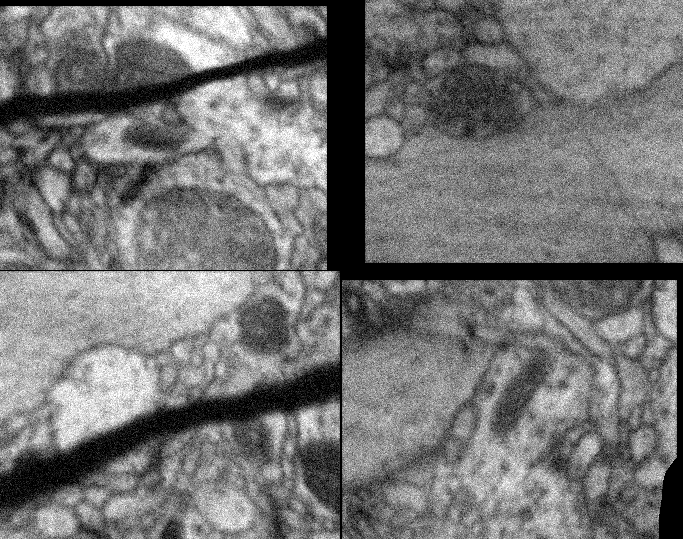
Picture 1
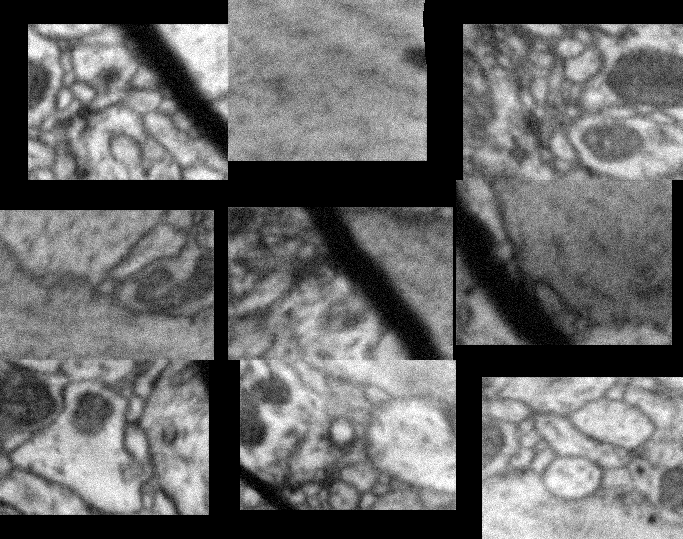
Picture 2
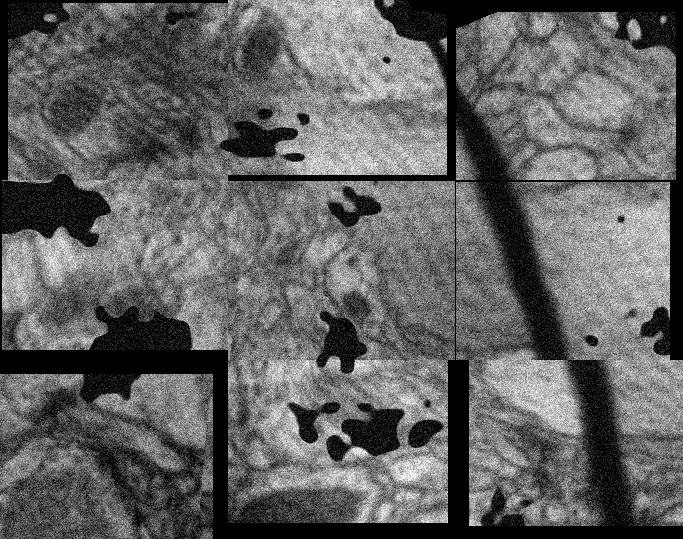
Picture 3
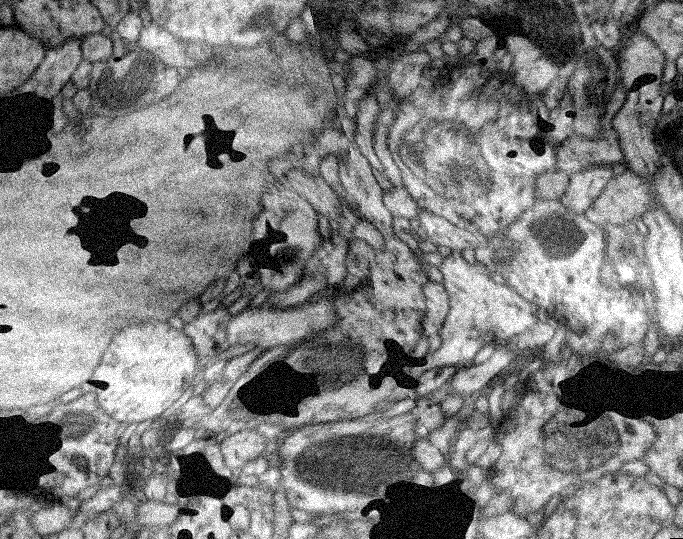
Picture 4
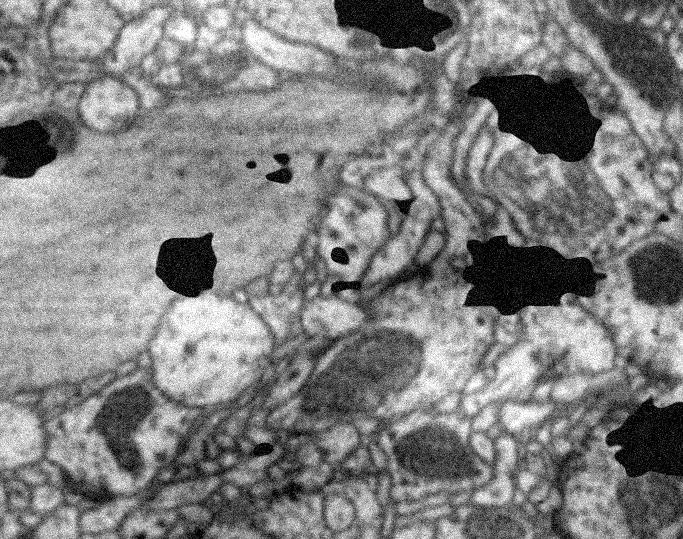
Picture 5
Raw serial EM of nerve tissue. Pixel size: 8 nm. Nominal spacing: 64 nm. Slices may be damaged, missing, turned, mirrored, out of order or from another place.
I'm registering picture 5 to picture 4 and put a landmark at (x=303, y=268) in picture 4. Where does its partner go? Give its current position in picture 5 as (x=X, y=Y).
(x=365, y=263)

